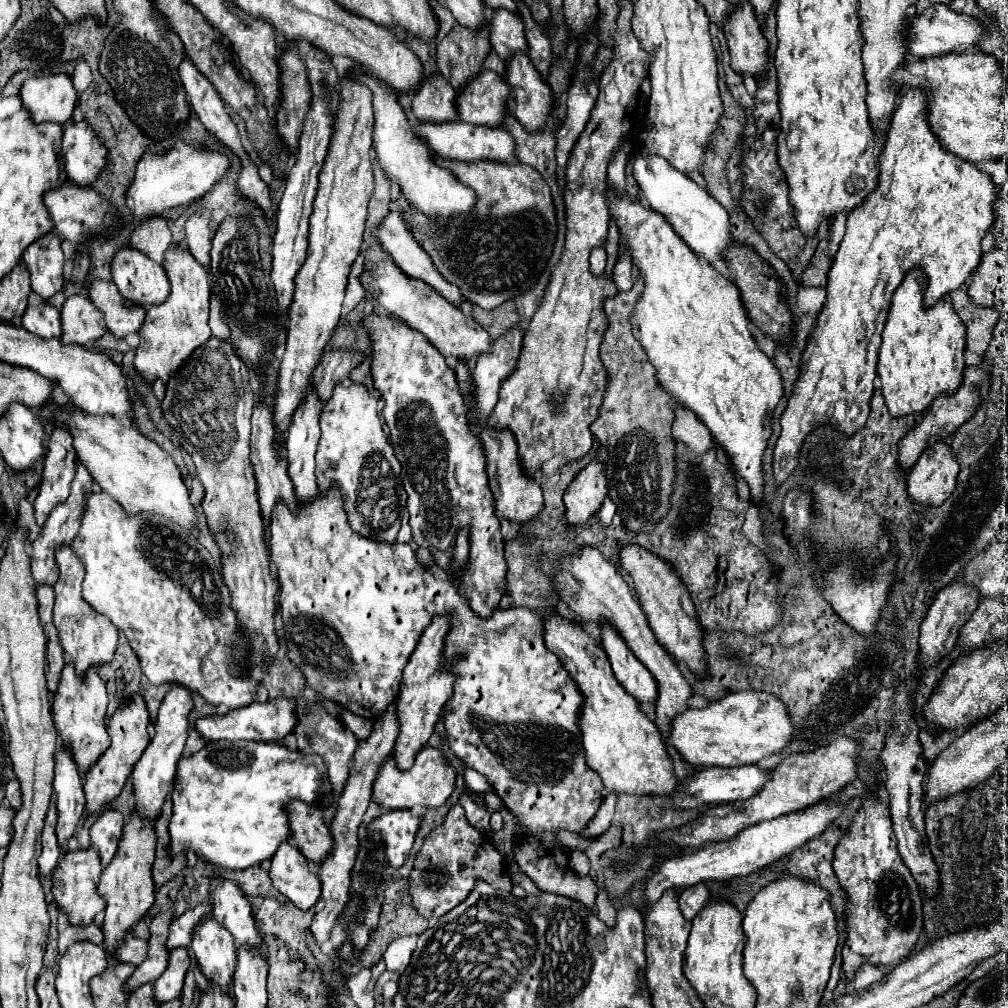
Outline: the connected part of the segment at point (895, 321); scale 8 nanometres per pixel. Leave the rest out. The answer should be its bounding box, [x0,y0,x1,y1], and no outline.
[877,270,965,416]

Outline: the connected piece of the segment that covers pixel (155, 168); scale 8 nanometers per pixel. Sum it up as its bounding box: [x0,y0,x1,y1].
[127,142,229,218]

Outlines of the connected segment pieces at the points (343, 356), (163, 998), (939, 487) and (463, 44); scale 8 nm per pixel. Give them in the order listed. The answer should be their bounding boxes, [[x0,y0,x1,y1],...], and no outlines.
[[313,350,363,404],[153,948,189,1004],[907,442,959,506],[437,24,489,90]]

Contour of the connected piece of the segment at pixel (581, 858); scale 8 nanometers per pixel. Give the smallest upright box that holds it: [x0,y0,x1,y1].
[570,849,590,877]

